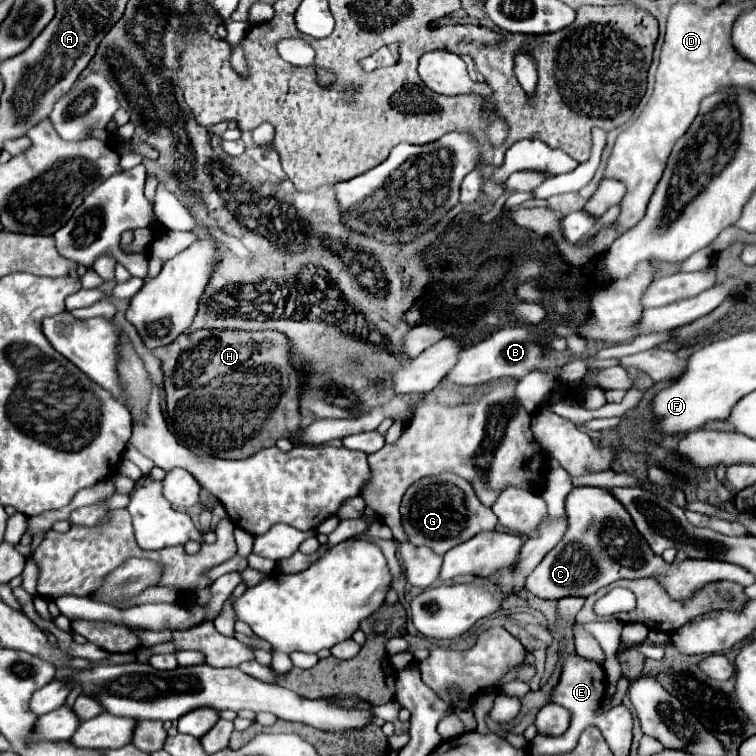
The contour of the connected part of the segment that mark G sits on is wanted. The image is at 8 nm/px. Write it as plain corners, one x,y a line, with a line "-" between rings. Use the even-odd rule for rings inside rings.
440,473
432,477
424,477
406,489
402,497
402,527
406,529
408,543
426,545
434,549
438,555
444,555
458,543
472,539
480,531
490,531
496,527
498,519
494,511
482,505
472,489
472,485
458,477
456,473

